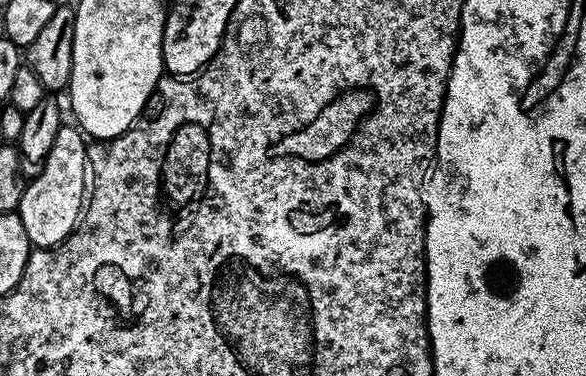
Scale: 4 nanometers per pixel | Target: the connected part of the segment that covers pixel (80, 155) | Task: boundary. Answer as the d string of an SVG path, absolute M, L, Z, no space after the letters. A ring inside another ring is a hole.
M61 126L47 158L35 175L40 174L28 181L27 190L21 196L17 213L21 224L25 224L27 239L35 248L50 248L64 242L85 209L85 191L89 186L88 143L83 131L71 126Z

